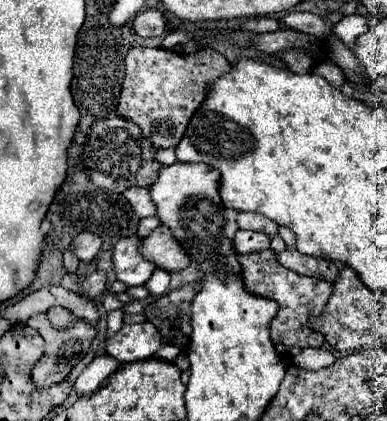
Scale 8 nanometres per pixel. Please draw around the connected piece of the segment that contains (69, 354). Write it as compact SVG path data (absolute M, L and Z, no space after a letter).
M45 312L33 316L27 324L33 326L33 328L37 328L37 332L39 332L39 334L43 336L43 340L47 342L47 348L45 348L43 358L41 358L41 360L35 364L35 368L31 370L31 380L35 382L35 388L37 388L37 390L49 388L49 386L55 386L55 384L63 382L63 380L69 376L71 368L87 354L93 338L97 336L97 330L95 330L93 326L87 326L87 324L85 324L83 320L79 320L79 318L75 320L73 328L69 328L69 330L65 330L65 332L57 332L55 328L51 328Z

